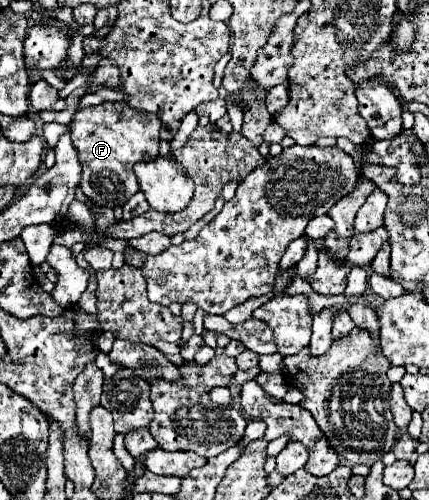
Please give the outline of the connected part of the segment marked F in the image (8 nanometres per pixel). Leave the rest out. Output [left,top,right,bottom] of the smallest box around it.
[69,101,161,207]

